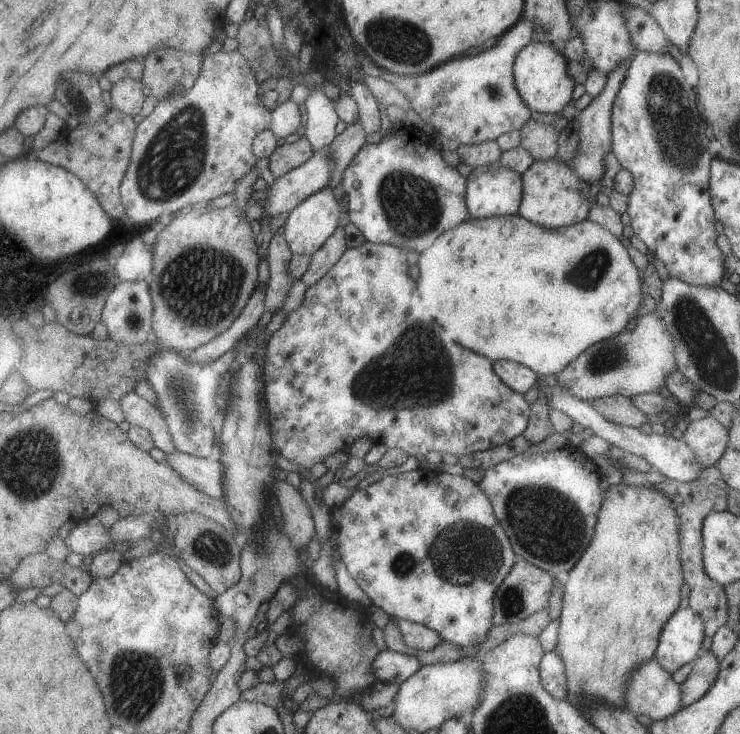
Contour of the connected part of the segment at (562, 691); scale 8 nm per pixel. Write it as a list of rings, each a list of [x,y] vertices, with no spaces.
[[[553,651],[543,653],[539,663],[541,686],[553,698],[565,700],[567,696],[566,676],[559,655]]]

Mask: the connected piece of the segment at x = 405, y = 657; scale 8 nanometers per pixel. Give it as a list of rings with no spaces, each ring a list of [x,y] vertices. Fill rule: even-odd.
[[[382,650],[373,663],[375,676],[379,681],[402,685],[421,667],[420,662],[408,654]]]

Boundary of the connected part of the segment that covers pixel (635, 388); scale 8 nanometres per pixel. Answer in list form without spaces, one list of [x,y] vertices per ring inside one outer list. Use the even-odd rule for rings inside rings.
[[[657,308],[653,311],[645,311],[637,317],[637,323],[633,330],[624,328],[613,337],[607,337],[598,343],[591,344],[583,352],[579,353],[559,374],[556,374],[558,383],[566,388],[577,398],[592,401],[596,398],[621,395],[632,397],[639,393],[658,393],[663,386],[666,386],[666,378],[676,371],[674,340],[667,330],[665,323],[661,320]]]

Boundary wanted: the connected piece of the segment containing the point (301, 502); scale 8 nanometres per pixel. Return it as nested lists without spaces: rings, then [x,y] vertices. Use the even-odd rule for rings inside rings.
[[[286,481],[276,483],[274,495],[281,508],[284,530],[293,546],[306,549],[316,533],[316,522],[309,502],[299,488]]]

